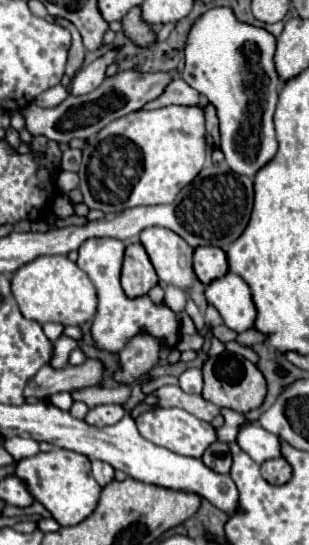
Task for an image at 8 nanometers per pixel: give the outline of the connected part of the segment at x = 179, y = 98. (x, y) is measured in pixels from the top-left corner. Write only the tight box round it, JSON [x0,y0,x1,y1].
[144,77,202,109]

